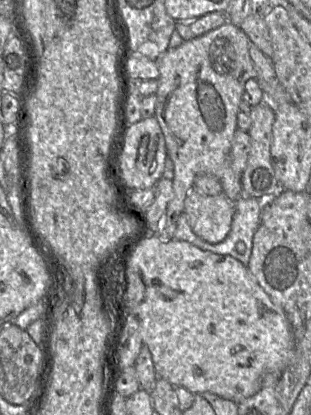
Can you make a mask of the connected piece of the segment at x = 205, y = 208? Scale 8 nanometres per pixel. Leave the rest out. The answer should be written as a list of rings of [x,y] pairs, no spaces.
[[[191,189],[184,202],[184,213],[192,231],[210,243],[221,242],[231,229],[234,202],[223,193],[208,196]]]

